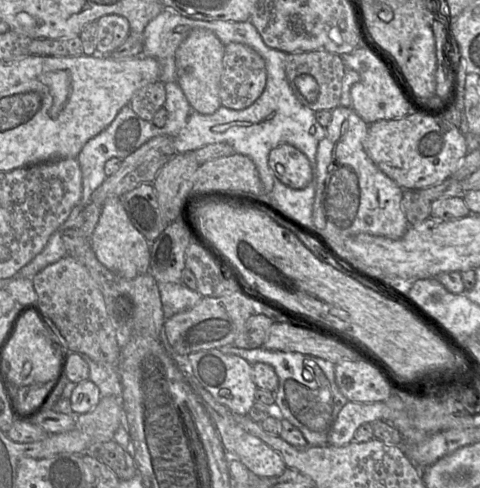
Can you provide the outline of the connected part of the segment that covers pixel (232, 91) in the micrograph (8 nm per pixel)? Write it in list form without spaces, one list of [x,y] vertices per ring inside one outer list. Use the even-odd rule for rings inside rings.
[[[232,42],[225,45],[220,81],[221,105],[242,110],[252,105],[266,86],[264,59],[251,47]]]

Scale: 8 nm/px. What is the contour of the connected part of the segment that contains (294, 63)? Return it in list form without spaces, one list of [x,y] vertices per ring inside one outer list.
[[[324,50],[287,54],[287,81],[297,99],[313,111],[330,110],[340,106],[345,65],[342,56]]]

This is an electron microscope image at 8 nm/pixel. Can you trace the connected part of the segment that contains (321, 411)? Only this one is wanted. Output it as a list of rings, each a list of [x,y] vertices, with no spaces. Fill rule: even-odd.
[[[229,345],[219,350],[241,357],[250,364],[265,363],[271,365],[279,379],[278,389],[274,393],[275,413],[294,425],[303,434],[308,446],[320,447],[328,445],[328,436],[333,424],[342,408],[348,402],[336,384],[335,364],[298,352],[270,351],[262,347],[242,349]]]

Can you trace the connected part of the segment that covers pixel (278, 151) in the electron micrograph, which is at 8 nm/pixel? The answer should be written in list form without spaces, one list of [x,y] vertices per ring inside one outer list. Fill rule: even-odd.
[[[280,144],[269,153],[268,165],[280,182],[292,189],[303,189],[312,180],[307,156],[290,144]]]

